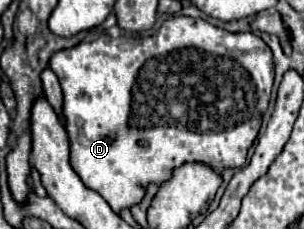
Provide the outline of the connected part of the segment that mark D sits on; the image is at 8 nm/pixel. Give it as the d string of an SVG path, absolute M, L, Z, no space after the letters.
M170 17L164 21L164 25L158 29L156 35L148 37L110 37L108 33L102 33L94 41L82 41L80 45L72 49L62 49L52 55L50 69L58 75L62 91L64 91L64 117L66 117L66 131L70 137L70 163L74 171L80 175L86 187L98 191L106 203L118 213L124 207L132 207L134 203L140 203L144 197L144 189L148 183L162 183L170 179L170 173L174 167L180 167L186 161L202 161L216 171L222 171L226 167L242 167L246 161L246 153L252 147L258 131L260 131L260 119L268 107L270 91L274 83L274 63L272 63L272 51L268 45L254 33L230 33L226 29L218 29L210 25L204 19L192 19L192 17Z

